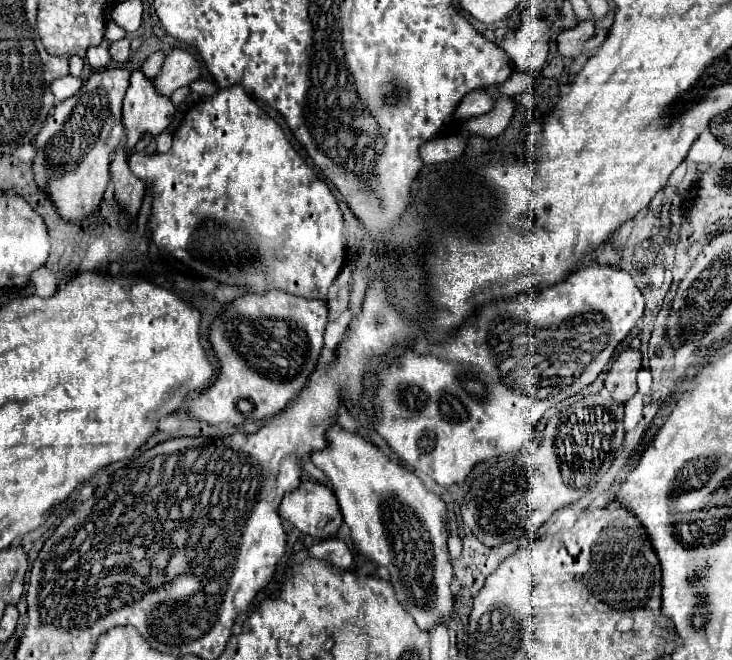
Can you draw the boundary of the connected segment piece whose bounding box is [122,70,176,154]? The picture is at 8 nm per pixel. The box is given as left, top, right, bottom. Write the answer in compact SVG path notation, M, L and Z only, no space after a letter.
M134 70L122 110L122 124L126 130L126 152L132 152L144 132L158 136L162 130L166 130L174 114L176 108L170 98L160 96L154 90L152 80L144 78L140 70Z

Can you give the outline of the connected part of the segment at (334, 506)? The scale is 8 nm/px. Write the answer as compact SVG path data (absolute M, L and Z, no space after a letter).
M302 480L296 490L282 498L278 514L318 540L334 536L342 524L342 512L332 490L310 480Z

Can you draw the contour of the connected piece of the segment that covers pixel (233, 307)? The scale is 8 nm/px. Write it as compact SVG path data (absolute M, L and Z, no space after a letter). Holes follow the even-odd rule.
M280 290L234 298L224 306L222 316L212 322L208 334L210 348L220 362L220 372L214 384L190 402L186 414L206 424L230 422L236 426L248 418L274 416L314 372L324 346L326 318L326 302L298 298ZM242 398L254 404L250 416L236 410L236 402Z

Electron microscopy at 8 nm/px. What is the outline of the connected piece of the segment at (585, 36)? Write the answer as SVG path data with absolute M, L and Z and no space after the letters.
M586 20L586 22L578 22L576 28L572 30L564 30L562 34L558 34L556 44L558 44L558 52L570 60L578 58L584 52L584 42L590 40L594 36L594 22Z

